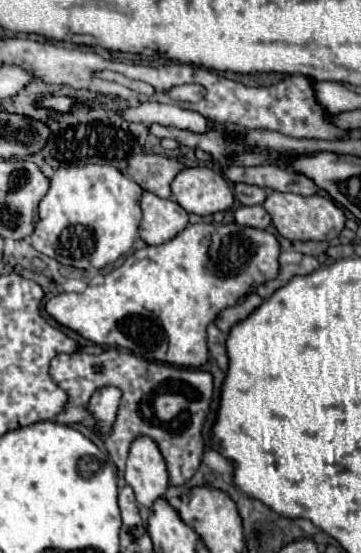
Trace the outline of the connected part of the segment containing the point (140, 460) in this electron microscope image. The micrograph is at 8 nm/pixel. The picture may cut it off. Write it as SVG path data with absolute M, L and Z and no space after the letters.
M139 437L131 443L125 481L131 485L137 503L149 511L157 499L165 497L169 487L167 467L153 439Z

